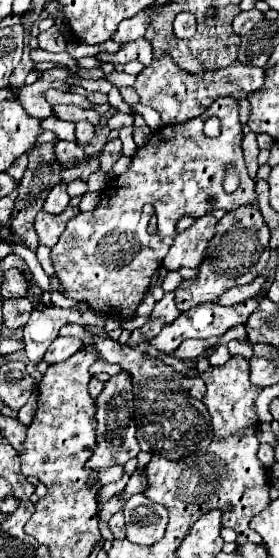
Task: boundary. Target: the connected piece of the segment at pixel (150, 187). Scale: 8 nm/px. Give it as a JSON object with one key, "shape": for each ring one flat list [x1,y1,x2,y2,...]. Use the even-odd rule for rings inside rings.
{"shape":[[220,98,202,116,192,118,182,124,164,126,150,136,150,142,138,148,138,152,132,156,130,166,120,176,112,178,106,184,106,190,102,192,100,204,96,206,96,210,80,212,76,218,68,222,58,244,52,248,52,256,50,256,52,266,56,270,56,276,64,284,68,298,76,302,88,302,92,310,96,310,98,314,106,318,126,320,136,314,138,304,146,296,154,272,162,266,162,260,176,238,176,222,182,216,200,218,204,214,210,214,212,210,230,212,254,202,256,202,254,180,248,176,244,156,242,156,242,124,238,132,238,102,232,98],[210,116,218,116,222,122,222,134,218,138,208,138,202,132,202,126],[226,164,234,164,240,172,240,186,232,194,226,194,222,188],[144,204,152,204,156,208,158,226,154,234,148,234,146,230,150,216,144,216,142,212]]}

